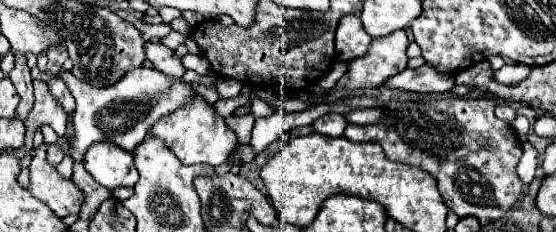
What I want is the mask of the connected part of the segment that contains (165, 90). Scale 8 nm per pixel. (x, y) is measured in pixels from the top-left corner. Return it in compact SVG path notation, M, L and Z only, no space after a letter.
M143 66L127 72L123 80L107 88L93 88L81 82L79 78L75 78L71 72L63 72L63 70L61 70L61 78L67 82L77 102L77 108L73 112L75 142L73 142L73 150L69 150L69 156L73 160L83 160L87 148L93 142L103 142L103 140L113 142L127 152L133 152L145 140L147 132L161 116L171 114L175 108L183 106L185 102L191 102L193 96L197 94L185 82L173 80L159 70L149 70Z

